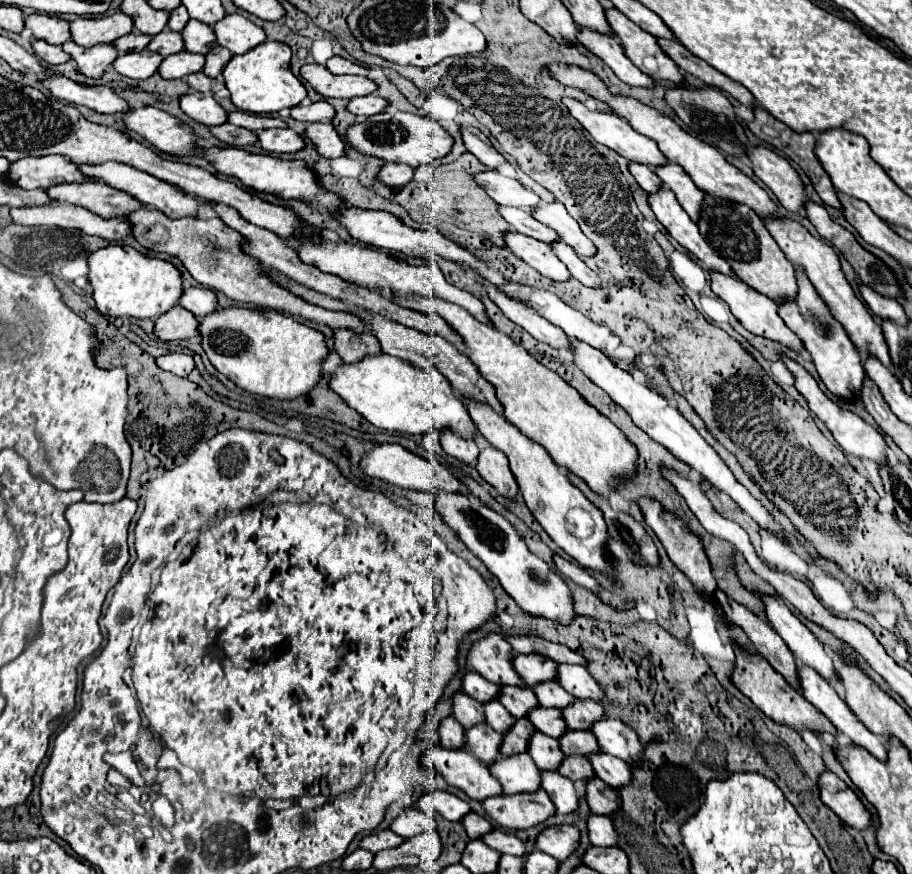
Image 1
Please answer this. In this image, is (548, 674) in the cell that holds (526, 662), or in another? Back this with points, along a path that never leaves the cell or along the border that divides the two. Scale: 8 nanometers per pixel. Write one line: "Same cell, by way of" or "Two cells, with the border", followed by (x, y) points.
Same cell, by way of (547, 674)

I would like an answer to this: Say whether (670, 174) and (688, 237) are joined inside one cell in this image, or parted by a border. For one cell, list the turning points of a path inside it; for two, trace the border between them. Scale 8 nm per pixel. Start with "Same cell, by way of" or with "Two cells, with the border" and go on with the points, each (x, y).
Two cells, with the border (663, 187), (668, 187), (672, 190), (684, 212), (690, 216), (692, 222), (697, 223)

